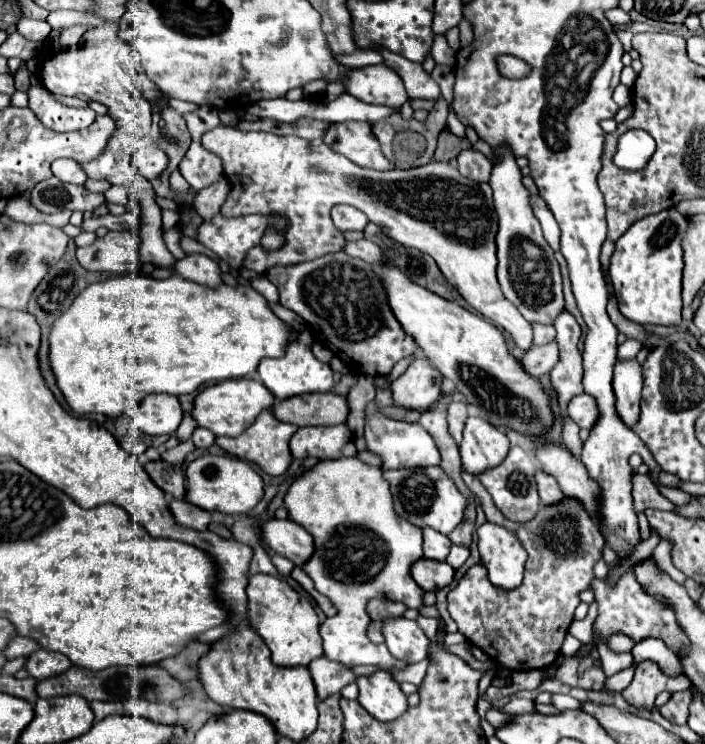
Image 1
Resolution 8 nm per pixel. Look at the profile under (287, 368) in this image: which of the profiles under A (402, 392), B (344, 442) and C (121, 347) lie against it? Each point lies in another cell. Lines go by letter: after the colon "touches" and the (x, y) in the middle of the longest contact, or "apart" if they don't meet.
A: apart
B: apart
C: touches (272, 357)

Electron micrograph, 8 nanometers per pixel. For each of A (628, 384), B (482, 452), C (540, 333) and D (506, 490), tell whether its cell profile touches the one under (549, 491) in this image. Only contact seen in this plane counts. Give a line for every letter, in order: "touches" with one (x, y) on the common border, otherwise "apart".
A: apart
B: apart
C: apart
D: touches (536, 486)

